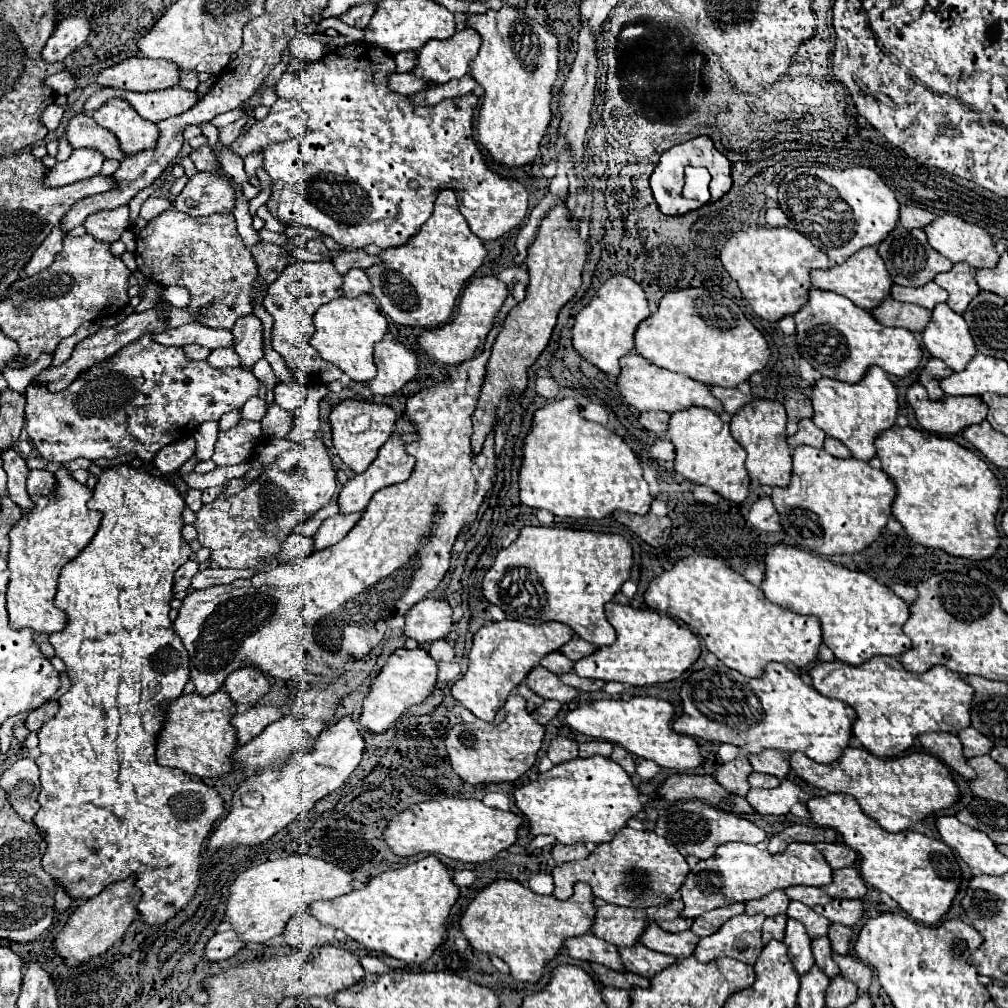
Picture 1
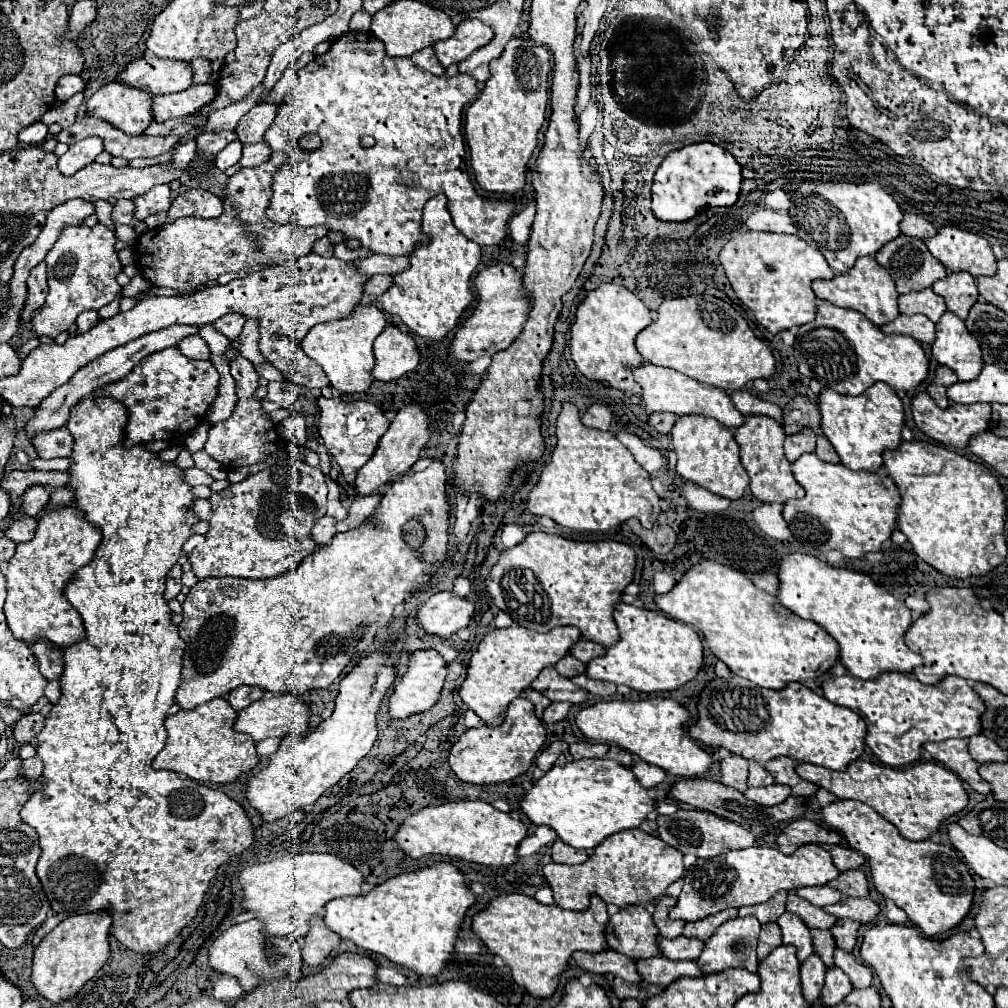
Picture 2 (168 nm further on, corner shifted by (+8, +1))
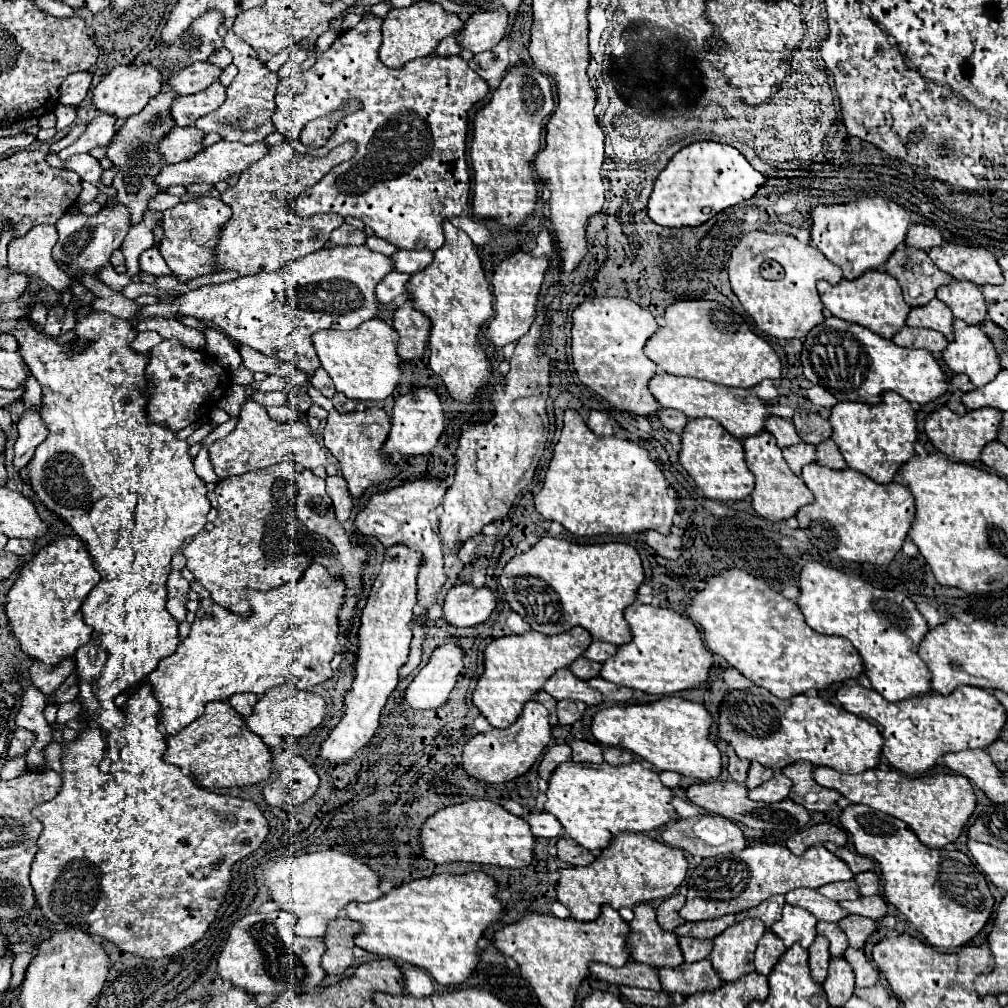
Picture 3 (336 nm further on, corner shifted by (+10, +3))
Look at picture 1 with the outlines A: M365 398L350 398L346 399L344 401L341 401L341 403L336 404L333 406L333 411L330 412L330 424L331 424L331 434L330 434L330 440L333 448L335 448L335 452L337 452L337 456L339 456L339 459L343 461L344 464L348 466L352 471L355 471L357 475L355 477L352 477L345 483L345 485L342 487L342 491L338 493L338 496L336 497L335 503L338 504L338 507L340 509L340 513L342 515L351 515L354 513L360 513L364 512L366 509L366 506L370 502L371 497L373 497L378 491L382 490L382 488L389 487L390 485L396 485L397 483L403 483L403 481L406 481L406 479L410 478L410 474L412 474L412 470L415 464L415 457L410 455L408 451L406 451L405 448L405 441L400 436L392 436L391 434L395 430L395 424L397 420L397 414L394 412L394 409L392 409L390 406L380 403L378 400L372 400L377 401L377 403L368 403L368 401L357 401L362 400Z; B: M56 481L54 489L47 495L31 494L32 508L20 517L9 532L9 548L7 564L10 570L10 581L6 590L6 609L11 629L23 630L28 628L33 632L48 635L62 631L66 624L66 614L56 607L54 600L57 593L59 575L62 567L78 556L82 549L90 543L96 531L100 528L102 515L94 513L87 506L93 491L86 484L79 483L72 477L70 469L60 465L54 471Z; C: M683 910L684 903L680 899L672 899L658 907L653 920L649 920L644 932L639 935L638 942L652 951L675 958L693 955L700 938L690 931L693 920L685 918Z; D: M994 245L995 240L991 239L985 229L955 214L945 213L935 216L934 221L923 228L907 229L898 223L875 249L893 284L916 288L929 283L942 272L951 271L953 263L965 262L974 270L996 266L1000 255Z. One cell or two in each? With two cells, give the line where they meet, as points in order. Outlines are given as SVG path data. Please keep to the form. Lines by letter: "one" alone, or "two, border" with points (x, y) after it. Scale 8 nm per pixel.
A: two, border (391, 435), (379, 447), (378, 454), (368, 466), (357, 474)
B: one
C: two, border (652, 920), (663, 930), (669, 932), (689, 930)
D: two, border (923, 228), (927, 242), (952, 263)

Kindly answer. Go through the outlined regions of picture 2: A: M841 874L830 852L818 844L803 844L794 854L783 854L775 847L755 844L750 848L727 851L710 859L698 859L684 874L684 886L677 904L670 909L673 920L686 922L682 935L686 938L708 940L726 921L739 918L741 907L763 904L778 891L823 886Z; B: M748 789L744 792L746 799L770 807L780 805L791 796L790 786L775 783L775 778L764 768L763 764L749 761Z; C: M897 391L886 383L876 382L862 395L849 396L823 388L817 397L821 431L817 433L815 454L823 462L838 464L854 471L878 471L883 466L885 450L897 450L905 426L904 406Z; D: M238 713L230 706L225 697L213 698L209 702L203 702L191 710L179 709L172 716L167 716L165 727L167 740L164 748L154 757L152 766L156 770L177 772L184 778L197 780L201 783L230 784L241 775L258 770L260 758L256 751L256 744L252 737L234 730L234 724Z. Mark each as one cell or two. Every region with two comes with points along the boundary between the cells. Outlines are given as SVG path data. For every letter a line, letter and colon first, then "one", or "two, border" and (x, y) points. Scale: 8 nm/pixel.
A: two, border (737, 909), (735, 907), (727, 907), (696, 921), (686, 922)
B: two, border (775, 783), (761, 786), (748, 787)
C: two, border (820, 432), (824, 434), (831, 444), (840, 462)
D: one

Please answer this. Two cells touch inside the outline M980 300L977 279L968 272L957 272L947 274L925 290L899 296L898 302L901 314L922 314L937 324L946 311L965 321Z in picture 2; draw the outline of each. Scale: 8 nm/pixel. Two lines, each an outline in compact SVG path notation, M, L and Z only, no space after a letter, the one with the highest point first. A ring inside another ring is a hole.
M968 272L949 273L946 278L934 282L931 288L944 298L947 311L964 321L968 319L970 309L981 300L977 279Z
M931 287L901 295L898 302L901 314L906 316L922 314L934 324L937 324L947 311L946 301L942 296L934 293Z

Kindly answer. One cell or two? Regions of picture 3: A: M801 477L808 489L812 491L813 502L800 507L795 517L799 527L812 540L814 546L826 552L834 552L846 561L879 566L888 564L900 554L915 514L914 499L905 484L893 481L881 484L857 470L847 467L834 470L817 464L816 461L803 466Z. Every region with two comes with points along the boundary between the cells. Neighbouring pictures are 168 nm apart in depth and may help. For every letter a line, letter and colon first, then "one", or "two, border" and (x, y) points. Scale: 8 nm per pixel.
A: one

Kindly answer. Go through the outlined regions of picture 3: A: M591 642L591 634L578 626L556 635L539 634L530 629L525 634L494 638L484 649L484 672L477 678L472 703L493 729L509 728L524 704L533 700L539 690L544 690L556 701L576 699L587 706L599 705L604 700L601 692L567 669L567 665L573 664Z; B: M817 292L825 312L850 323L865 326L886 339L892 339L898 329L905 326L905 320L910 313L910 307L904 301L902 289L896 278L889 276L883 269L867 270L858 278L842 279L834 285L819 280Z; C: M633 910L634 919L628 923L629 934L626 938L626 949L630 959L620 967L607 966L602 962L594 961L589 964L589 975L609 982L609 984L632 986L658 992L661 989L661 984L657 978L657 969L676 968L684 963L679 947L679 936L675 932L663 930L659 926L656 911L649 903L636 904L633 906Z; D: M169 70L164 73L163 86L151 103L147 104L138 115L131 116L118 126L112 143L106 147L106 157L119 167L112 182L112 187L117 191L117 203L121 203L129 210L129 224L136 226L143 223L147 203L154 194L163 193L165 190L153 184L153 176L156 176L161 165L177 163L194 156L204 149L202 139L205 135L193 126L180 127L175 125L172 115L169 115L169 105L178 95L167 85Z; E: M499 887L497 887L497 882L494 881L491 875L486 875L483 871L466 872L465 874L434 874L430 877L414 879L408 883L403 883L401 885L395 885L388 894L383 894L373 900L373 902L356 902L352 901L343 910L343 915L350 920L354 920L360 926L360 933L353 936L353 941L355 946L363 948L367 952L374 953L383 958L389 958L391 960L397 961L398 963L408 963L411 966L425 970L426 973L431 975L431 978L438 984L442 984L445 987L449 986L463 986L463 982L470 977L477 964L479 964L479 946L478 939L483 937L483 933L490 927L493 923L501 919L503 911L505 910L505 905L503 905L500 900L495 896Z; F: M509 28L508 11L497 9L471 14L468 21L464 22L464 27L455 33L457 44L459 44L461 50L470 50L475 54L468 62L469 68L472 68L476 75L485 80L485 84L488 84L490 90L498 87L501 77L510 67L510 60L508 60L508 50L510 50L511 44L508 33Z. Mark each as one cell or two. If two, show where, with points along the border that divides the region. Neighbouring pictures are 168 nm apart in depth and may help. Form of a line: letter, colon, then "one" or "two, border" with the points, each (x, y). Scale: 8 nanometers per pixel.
A: two, border (566, 669), (559, 668), (552, 674), (544, 682), (543, 689)
B: one
C: two, border (630, 958), (647, 963), (656, 969)
D: two, border (175, 125), (154, 145), (154, 150), (167, 162)
E: one
F: two, border (507, 32), (490, 49), (475, 55)

